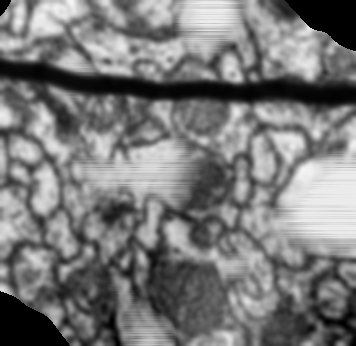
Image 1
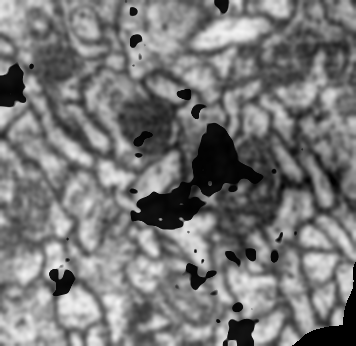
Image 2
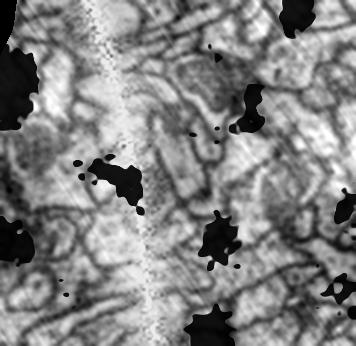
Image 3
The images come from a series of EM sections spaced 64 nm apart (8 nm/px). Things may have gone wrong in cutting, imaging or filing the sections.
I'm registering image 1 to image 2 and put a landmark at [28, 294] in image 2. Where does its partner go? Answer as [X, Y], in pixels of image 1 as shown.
[29, 248]

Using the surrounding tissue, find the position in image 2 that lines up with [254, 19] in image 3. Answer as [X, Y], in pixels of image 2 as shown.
[315, 227]

